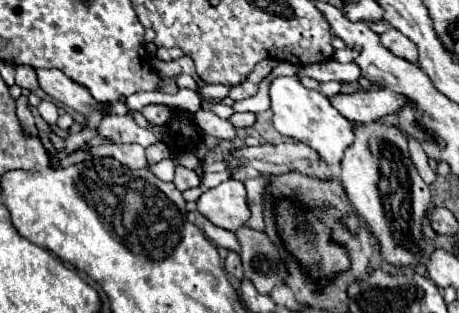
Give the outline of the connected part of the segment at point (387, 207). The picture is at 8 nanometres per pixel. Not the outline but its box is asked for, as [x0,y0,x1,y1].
[340,121,430,265]

